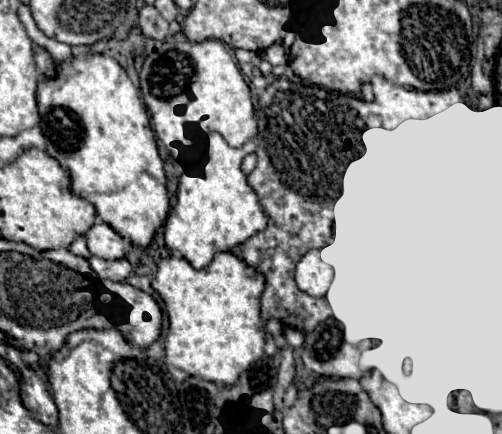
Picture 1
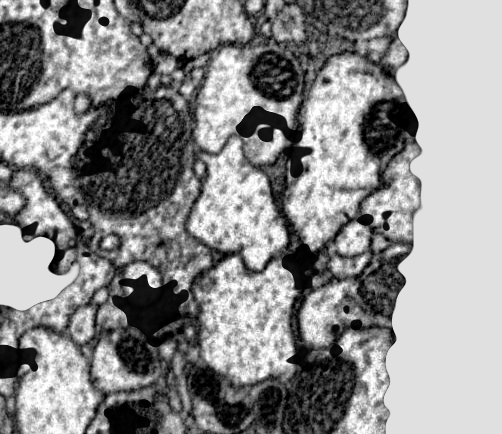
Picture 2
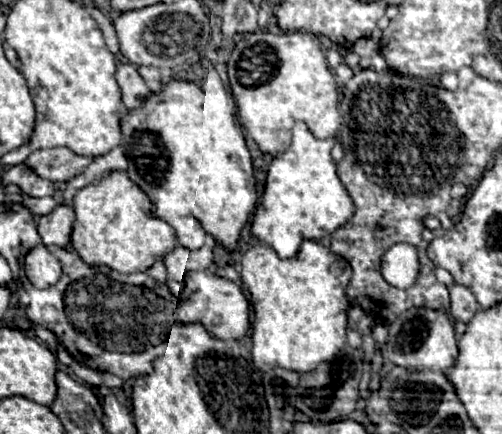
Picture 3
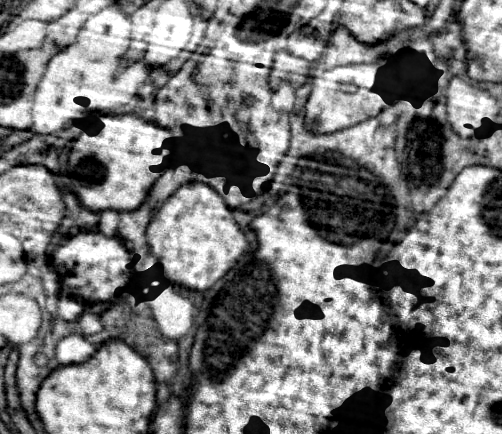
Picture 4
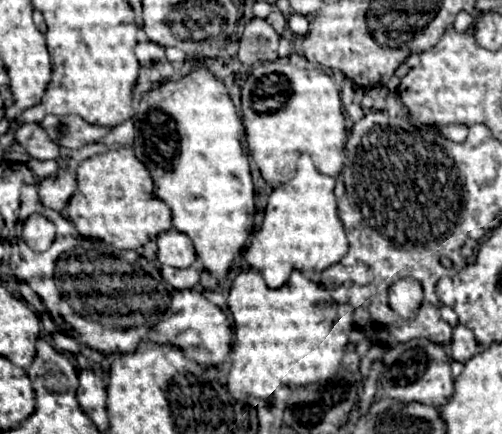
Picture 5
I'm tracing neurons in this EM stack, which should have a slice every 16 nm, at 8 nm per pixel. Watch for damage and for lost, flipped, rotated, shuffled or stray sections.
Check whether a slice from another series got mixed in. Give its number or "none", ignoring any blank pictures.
4

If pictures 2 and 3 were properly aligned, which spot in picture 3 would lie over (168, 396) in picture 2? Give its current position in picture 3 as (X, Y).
(380, 379)

